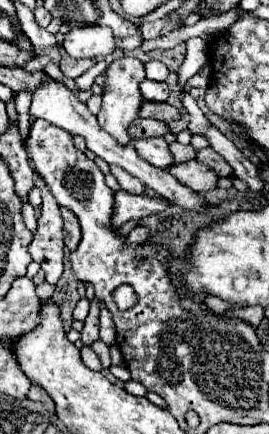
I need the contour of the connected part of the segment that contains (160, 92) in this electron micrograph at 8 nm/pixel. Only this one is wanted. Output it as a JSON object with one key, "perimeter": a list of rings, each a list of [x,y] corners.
{"perimeter":[[[145,80],[145,82],[141,82],[141,94],[149,102],[167,102],[167,98],[169,98],[169,86],[165,82]]]}

